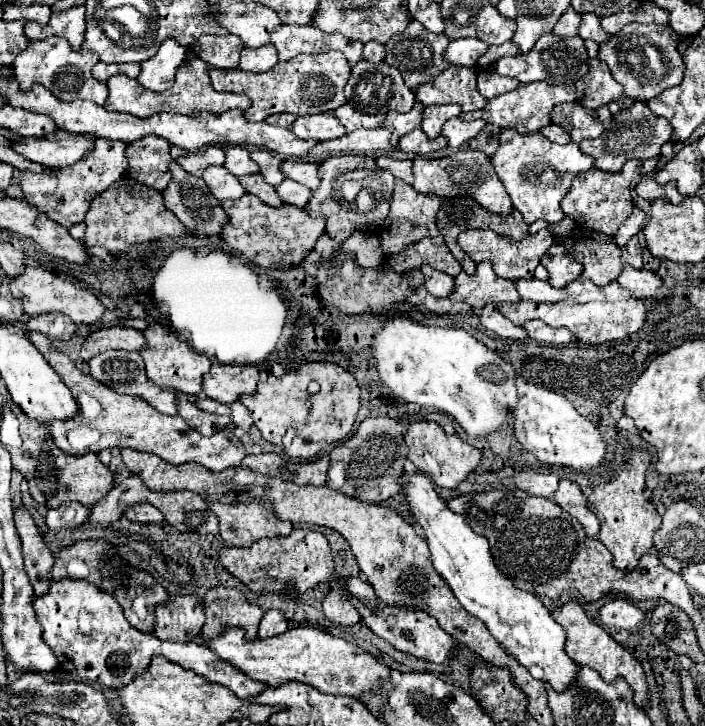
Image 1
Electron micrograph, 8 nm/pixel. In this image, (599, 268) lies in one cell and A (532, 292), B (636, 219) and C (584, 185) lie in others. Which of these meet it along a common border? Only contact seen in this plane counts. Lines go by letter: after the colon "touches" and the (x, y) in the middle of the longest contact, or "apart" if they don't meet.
A: apart
B: touches (624, 244)
C: touches (595, 230)

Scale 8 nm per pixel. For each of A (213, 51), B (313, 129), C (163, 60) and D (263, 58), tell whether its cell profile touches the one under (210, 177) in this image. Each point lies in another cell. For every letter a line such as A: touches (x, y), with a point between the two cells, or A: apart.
A: apart
B: apart
C: apart
D: apart

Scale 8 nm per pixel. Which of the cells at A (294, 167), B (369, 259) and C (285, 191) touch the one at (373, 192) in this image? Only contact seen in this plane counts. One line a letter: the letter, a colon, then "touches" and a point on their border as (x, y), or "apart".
A: touches (319, 179)
B: touches (356, 230)
C: touches (308, 199)

